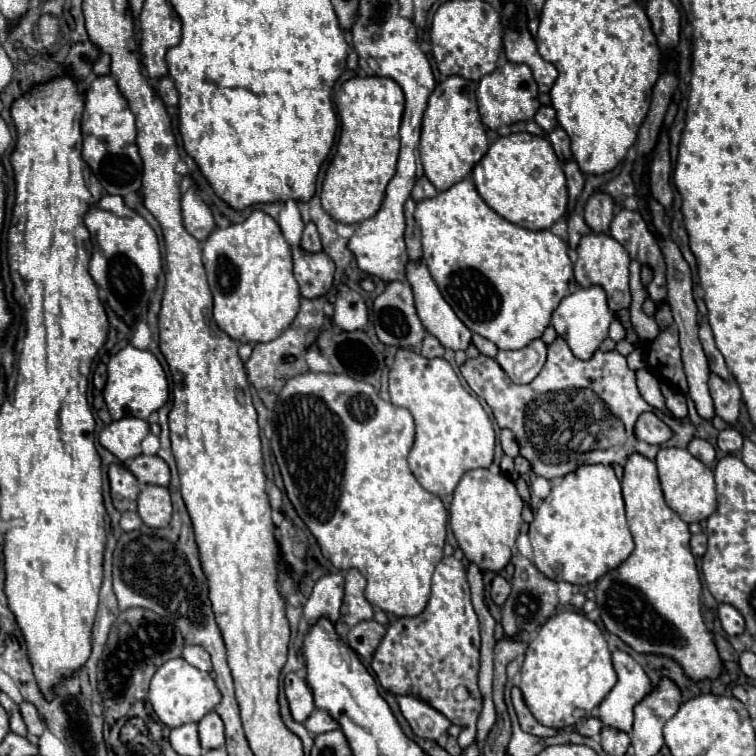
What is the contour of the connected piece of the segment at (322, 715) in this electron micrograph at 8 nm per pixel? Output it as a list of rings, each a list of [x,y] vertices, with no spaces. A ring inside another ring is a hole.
[[[314,709],[304,725],[312,735],[320,735],[320,733],[326,733],[326,731],[340,727],[340,723],[328,711],[322,711],[322,709]]]

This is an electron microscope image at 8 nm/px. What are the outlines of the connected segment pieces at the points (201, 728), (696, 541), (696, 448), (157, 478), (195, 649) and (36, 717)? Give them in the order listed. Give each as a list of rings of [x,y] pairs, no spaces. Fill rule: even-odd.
[[[210,711],[200,723],[198,723],[198,735],[202,747],[208,749],[218,749],[224,745],[224,723],[216,711]]]
[[[698,533],[698,535],[692,535],[692,541],[690,541],[690,547],[692,547],[692,553],[696,557],[702,557],[706,553],[706,535],[704,533]]]
[[[694,437],[694,439],[690,441],[690,445],[688,445],[688,451],[690,451],[696,459],[700,459],[702,463],[706,463],[706,465],[710,465],[710,463],[716,461],[714,447],[712,447],[708,441],[704,441],[704,439]]]
[[[138,455],[132,459],[130,467],[128,467],[136,479],[140,481],[140,485],[162,485],[162,487],[168,487],[170,483],[170,469],[166,465],[166,461],[158,455]]]
[[[186,645],[184,651],[182,651],[182,657],[184,657],[190,665],[198,667],[200,671],[212,671],[210,655],[208,655],[202,647],[198,647],[198,645]]]
[[[22,701],[22,703],[20,703],[20,713],[22,713],[22,717],[24,717],[24,723],[26,723],[26,727],[28,727],[28,733],[40,737],[40,735],[44,733],[44,729],[46,729],[46,723],[44,723],[42,715],[38,713],[38,709],[36,709],[32,703]]]

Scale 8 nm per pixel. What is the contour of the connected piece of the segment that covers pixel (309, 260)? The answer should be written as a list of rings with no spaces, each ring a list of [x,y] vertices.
[[[292,249],[292,255],[300,295],[306,299],[326,295],[334,281],[334,261],[326,253],[306,253],[302,249]]]

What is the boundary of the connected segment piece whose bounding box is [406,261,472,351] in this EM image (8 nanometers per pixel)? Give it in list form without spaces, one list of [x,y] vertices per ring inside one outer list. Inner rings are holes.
[[[410,261],[408,267],[406,267],[406,275],[408,275],[408,281],[412,285],[412,291],[414,291],[414,301],[416,301],[416,311],[418,311],[418,317],[424,325],[424,329],[428,333],[432,333],[444,349],[452,349],[452,351],[466,351],[466,347],[470,345],[470,337],[472,337],[472,331],[456,317],[456,313],[452,311],[452,307],[444,301],[444,297],[440,295],[436,283],[432,281],[428,269],[422,265],[422,263],[414,263]]]

